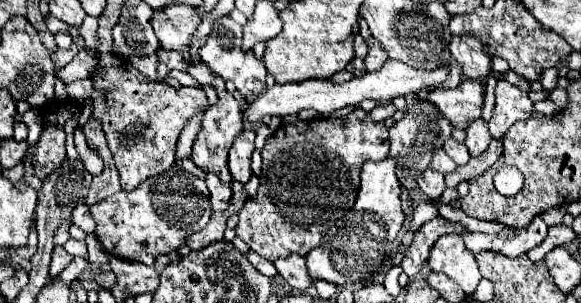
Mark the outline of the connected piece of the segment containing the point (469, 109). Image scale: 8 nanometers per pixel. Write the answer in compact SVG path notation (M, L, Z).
M466 79L454 89L438 87L432 93L426 95L428 101L446 117L452 121L456 129L466 129L474 119L480 119L482 105L484 105L484 89L486 85L482 81Z

